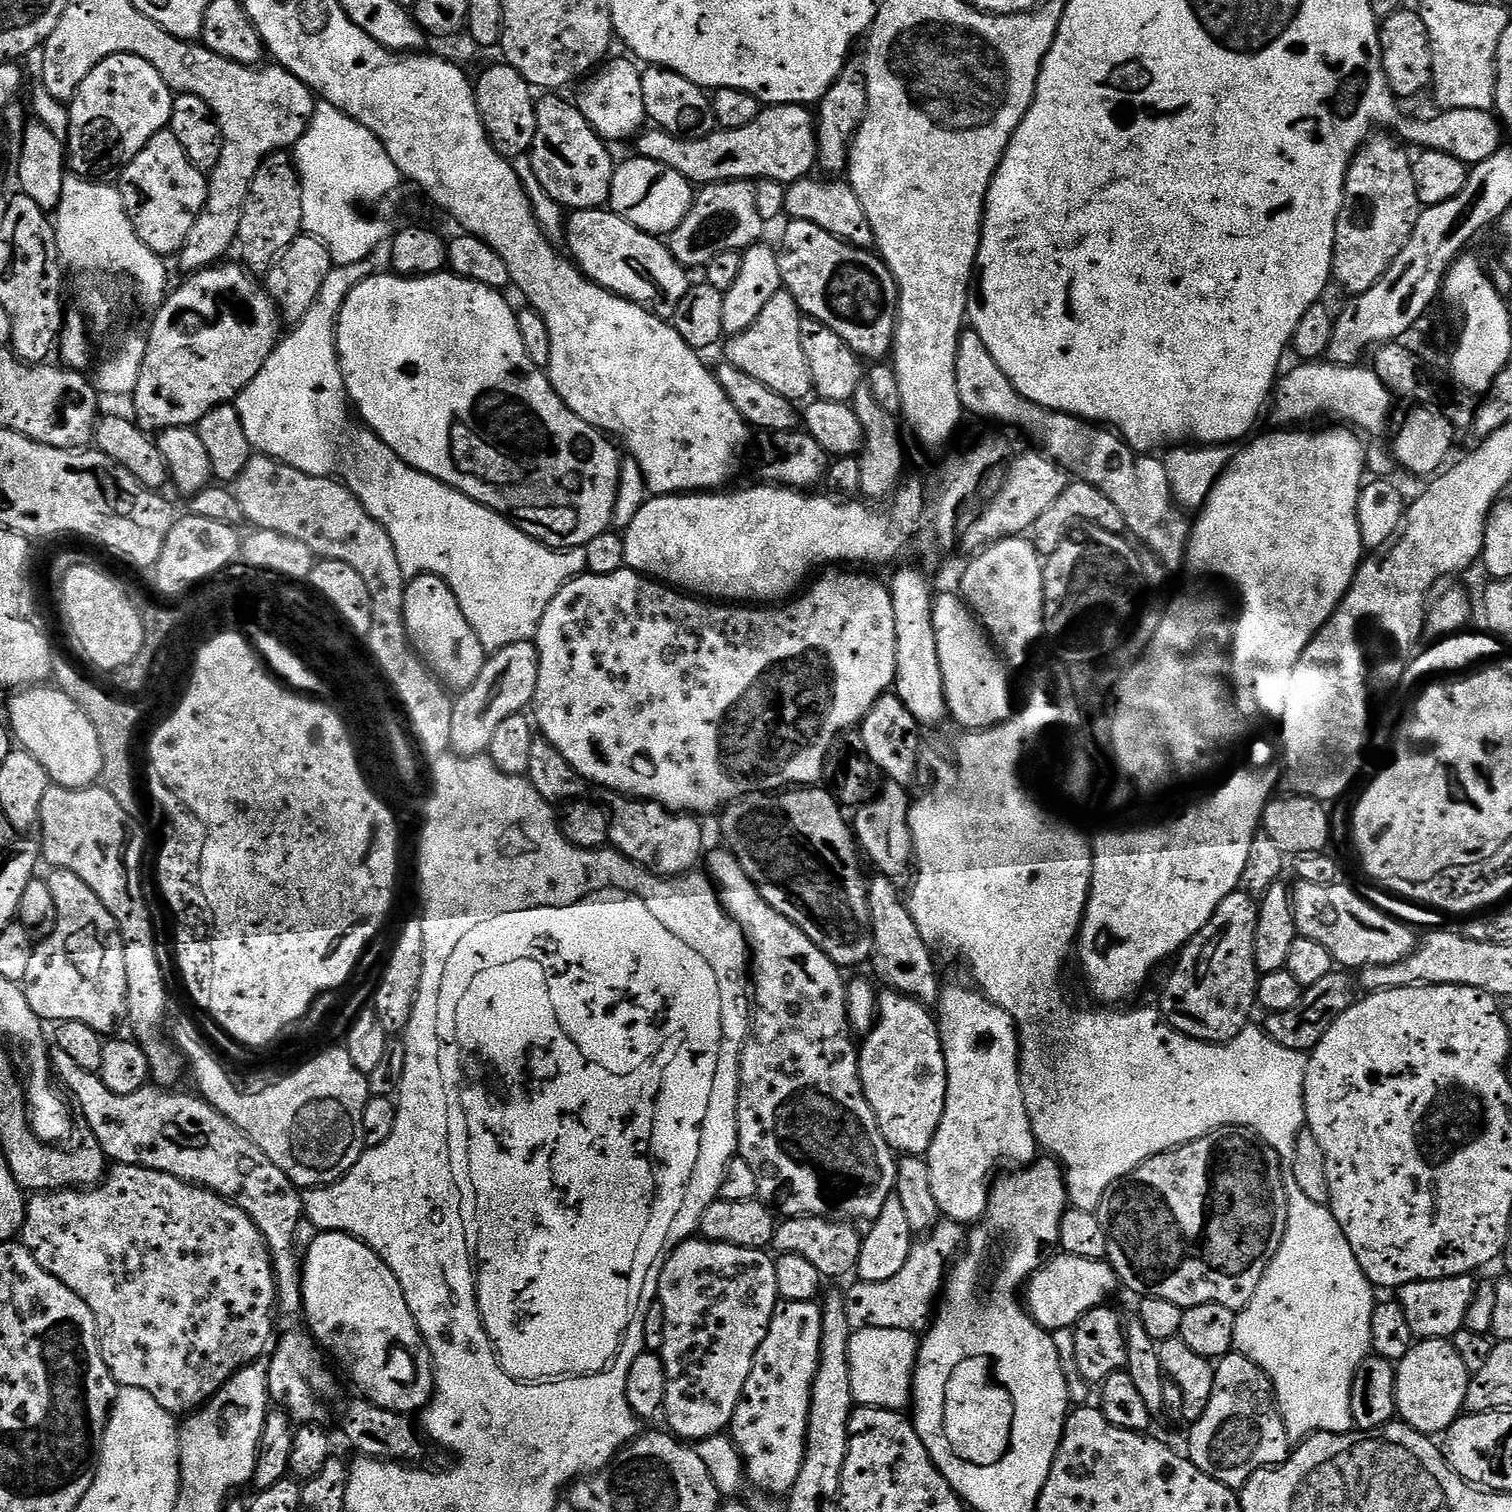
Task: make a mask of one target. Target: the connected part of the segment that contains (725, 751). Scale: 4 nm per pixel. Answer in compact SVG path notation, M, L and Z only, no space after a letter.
M832 566L821 571L811 584L812 589L805 596L797 595L791 602L779 606L737 606L732 602L709 602L685 594L631 568L619 568L614 574L605 576L577 576L564 585L550 606L546 606L546 614L542 614L542 622L536 631L538 686L532 704L536 708L534 724L539 735L548 740L585 781L601 784L612 794L652 800L672 812L697 818L704 818L707 812L719 813L741 796L775 794L786 788L819 785L824 780L824 759L836 737L855 729L870 706L895 685L896 635L894 602L887 583L879 584L864 570Z

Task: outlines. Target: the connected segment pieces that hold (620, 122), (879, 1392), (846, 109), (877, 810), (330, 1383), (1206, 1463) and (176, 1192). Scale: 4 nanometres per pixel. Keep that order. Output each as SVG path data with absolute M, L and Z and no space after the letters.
M609 59L603 63L601 68L587 79L588 84L583 86L580 98L576 100L577 108L583 117L606 142L635 137L643 129L642 124L647 119L642 97L642 72L633 59L627 59Z
M859 1329L850 1349L852 1394L855 1403L869 1408L904 1410L912 1394L912 1373L916 1371L917 1333L906 1330Z
M849 59L842 74L826 90L815 113L816 121L816 168L825 177L836 178L848 171L848 154L856 132L868 113L868 74L863 59Z
M888 780L871 800L855 809L856 817L851 817L850 820L859 851L866 857L867 863L869 860L870 863L876 864L875 871L893 882L901 882L900 880L904 879L907 881L914 864L912 835L908 822L912 806L908 792L909 789L905 785Z
M292 1328L281 1336L279 1333L270 1352L272 1360L267 1361L268 1399L287 1412L297 1425L323 1421L324 1408L320 1405L320 1396L332 1396L336 1392L336 1380L324 1365L325 1353L312 1333L300 1328Z
M1233 1350L1220 1357L1215 1370L1214 1391L1206 1402L1206 1414L1191 1425L1186 1455L1210 1478L1239 1490L1258 1470L1275 1468L1288 1460L1290 1437L1276 1406L1272 1384L1257 1364Z
M113 1163L104 1179L95 1186L62 1188L58 1192L38 1192L29 1195L24 1205L22 1243L26 1250L30 1250L34 1262L38 1262L42 1270L46 1270L46 1274L54 1274L58 1282L74 1290L74 1294L78 1294L78 1298L82 1298L82 1302L90 1306L90 1314L94 1314L102 1358L117 1385L120 1388L146 1390L146 1394L150 1394L154 1402L162 1406L162 1410L171 1412L177 1418L203 1408L235 1372L241 1372L249 1364L259 1361L263 1357L260 1355L264 1351L265 1355L273 1343L272 1312L274 1316L277 1306L276 1275L272 1269L270 1250L258 1226L254 1226L252 1219L238 1205L208 1188L201 1188L198 1184L188 1184L165 1172L142 1166Z

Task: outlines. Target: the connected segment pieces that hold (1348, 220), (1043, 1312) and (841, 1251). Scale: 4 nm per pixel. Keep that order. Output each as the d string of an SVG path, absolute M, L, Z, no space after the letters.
M1376 134L1365 140L1348 167L1332 255L1335 283L1340 283L1348 294L1370 290L1414 234L1414 222L1418 222L1422 205L1414 186L1413 157L1407 150L1395 135Z
M1056 1254L1029 1276L1026 1285L1026 1307L1038 1326L1054 1333L1063 1328L1072 1328L1079 1322L1082 1314L1092 1308L1101 1307L1107 1301L1104 1299L1115 1288L1118 1288L1118 1281L1111 1264L1103 1260Z
M794 1216L777 1223L771 1247L777 1253L799 1254L820 1271L821 1277L836 1280L839 1276L855 1273L862 1232L855 1223L826 1216Z

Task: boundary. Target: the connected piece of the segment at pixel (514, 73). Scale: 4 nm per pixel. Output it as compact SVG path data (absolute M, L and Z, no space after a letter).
M497 62L490 65L480 77L475 77L474 87L478 114L494 150L509 158L531 153L536 133L537 97L526 78L522 78L522 74L518 74L518 70L509 64Z

